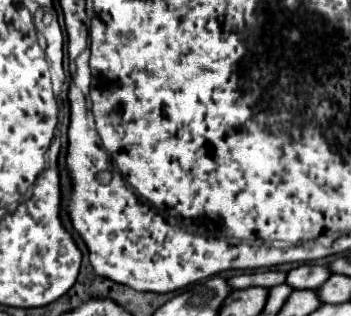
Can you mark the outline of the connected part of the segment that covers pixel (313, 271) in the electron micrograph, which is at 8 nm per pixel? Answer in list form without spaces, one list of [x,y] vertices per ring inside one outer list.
[[[302,264],[288,272],[286,282],[296,290],[316,290],[320,288],[332,274],[328,274],[328,266],[320,264]]]

